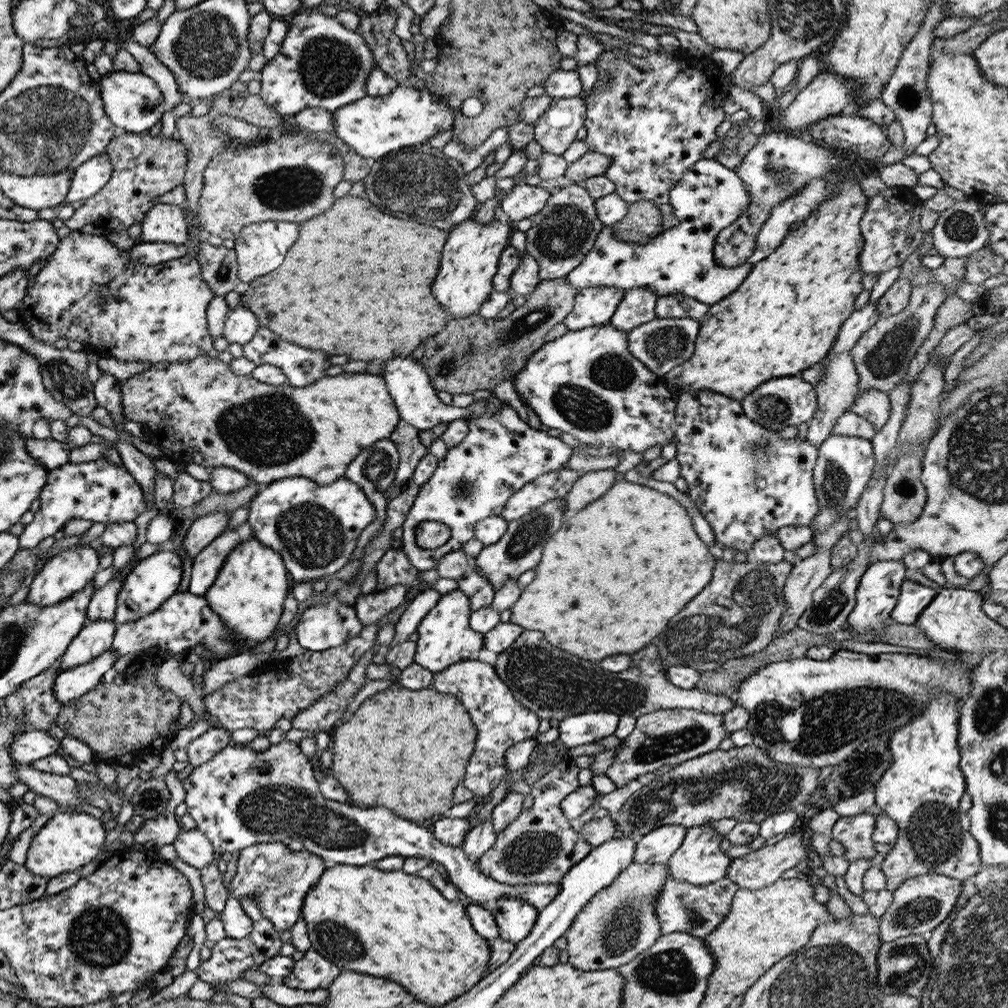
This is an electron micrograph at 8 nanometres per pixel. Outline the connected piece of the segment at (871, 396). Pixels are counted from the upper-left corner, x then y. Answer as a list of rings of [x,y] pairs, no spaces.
[[[876,388],[866,389],[857,396],[851,410],[866,418],[875,426],[874,429],[880,430],[890,416],[891,400],[889,399],[889,393]]]

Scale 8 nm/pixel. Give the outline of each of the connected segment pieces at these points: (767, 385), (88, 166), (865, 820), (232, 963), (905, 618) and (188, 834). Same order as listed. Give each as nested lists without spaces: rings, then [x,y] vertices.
[[[788,375],[776,377],[760,384],[741,400],[741,405],[749,420],[766,430],[780,432],[787,426],[798,427],[813,419],[818,400],[812,383],[805,381],[799,375]]]
[[[106,152],[80,164],[72,178],[65,204],[79,200],[86,201],[95,196],[94,194],[102,191],[102,188],[110,181],[113,173],[114,166]]]
[[[861,813],[840,817],[832,828],[833,842],[842,843],[843,857],[850,863],[856,859],[872,859],[878,851],[874,847],[874,815]]]
[[[243,897],[239,902],[244,912],[253,920],[252,931],[248,936],[241,939],[227,936],[212,946],[210,957],[207,960],[201,960],[197,970],[195,970],[198,980],[203,983],[214,984],[215,982],[224,983],[240,980],[248,970],[260,970],[260,966],[268,958],[280,955],[280,948],[283,944],[280,933],[272,924],[272,921],[261,913],[260,908],[256,906],[252,898]]]
[[[904,579],[890,621],[900,625],[914,625],[936,594],[936,590],[931,587]]]
[[[198,829],[183,830],[173,842],[178,858],[202,870],[202,868],[215,862],[214,847],[212,843]]]

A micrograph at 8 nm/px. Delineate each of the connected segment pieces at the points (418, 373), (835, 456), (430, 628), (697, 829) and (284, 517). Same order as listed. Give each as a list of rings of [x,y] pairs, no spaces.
[[[410,356],[390,360],[386,364],[386,370],[382,370],[381,374],[384,377],[384,381],[386,381],[388,392],[398,409],[400,419],[404,423],[417,428],[419,431],[431,431],[434,426],[438,426],[442,422],[448,422],[450,424],[456,420],[477,418],[488,411],[494,411],[494,408],[498,408],[503,404],[500,399],[491,393],[488,398],[474,402],[466,408],[459,408],[453,404],[447,405],[436,395],[437,390],[432,386],[430,377],[426,370],[424,370],[421,360],[412,360]]]
[[[830,435],[817,448],[817,461],[813,468],[813,480],[816,499],[818,499],[818,516],[812,522],[814,534],[830,527],[844,511],[855,507],[868,482],[871,480],[874,469],[874,451],[872,441],[862,437],[848,437],[846,435]]]
[[[460,589],[442,594],[436,606],[424,616],[418,628],[420,639],[416,642],[415,664],[438,673],[452,664],[466,660],[477,660],[480,650],[485,648],[485,636],[475,632],[469,624],[471,618],[470,601]]]
[[[710,822],[688,827],[686,836],[682,840],[676,852],[667,860],[668,876],[676,882],[690,882],[690,884],[710,884],[726,876],[726,870],[732,859],[720,848],[724,836],[718,834]]]
[[[293,476],[268,483],[256,494],[250,502],[246,522],[252,525],[254,538],[282,555],[292,578],[306,582],[344,568],[356,550],[362,530],[374,518],[376,508],[364,489],[345,476],[328,485]]]

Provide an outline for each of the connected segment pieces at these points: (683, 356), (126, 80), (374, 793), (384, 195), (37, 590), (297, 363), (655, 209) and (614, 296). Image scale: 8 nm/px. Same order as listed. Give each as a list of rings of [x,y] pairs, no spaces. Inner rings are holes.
[[[657,316],[654,320],[641,324],[628,332],[628,349],[652,372],[664,377],[670,370],[690,359],[698,332],[700,332],[698,319],[690,317],[673,319]]]
[[[115,70],[102,76],[100,82],[100,98],[106,116],[114,123],[117,131],[142,134],[160,122],[169,107],[165,103],[159,86],[144,73]]]
[[[393,683],[386,690],[364,700],[348,722],[336,726],[338,728],[334,730],[332,740],[332,774],[348,790],[352,804],[386,806],[394,814],[413,822],[426,820],[452,808],[454,788],[466,774],[466,766],[474,753],[477,738],[470,713],[456,696],[441,694],[434,689],[408,690],[402,684]]]
[[[428,145],[405,147],[375,159],[371,163],[370,173],[363,179],[366,185],[366,198],[374,206],[378,206],[384,214],[396,218],[410,218],[414,222],[450,230],[471,219],[476,205],[479,204],[470,190],[470,177],[463,174],[459,164],[454,159],[448,159],[442,149],[430,148]]]
[[[85,545],[84,547],[76,546],[60,551],[56,556],[50,557],[40,572],[36,574],[24,601],[52,606],[66,600],[72,594],[86,587],[100,568],[100,556],[97,548]]]
[[[259,327],[252,340],[243,344],[243,356],[251,360],[255,365],[269,364],[277,366],[284,371],[287,384],[293,387],[305,387],[324,377],[326,369],[332,367],[329,355],[320,350],[310,350],[297,344],[282,340],[268,327]]]
[[[651,201],[630,203],[626,216],[611,226],[612,232],[622,242],[644,246],[650,238],[663,232],[662,216],[659,206]]]
[[[614,286],[582,288],[576,294],[572,312],[563,323],[569,331],[606,324],[612,319],[626,292]]]

